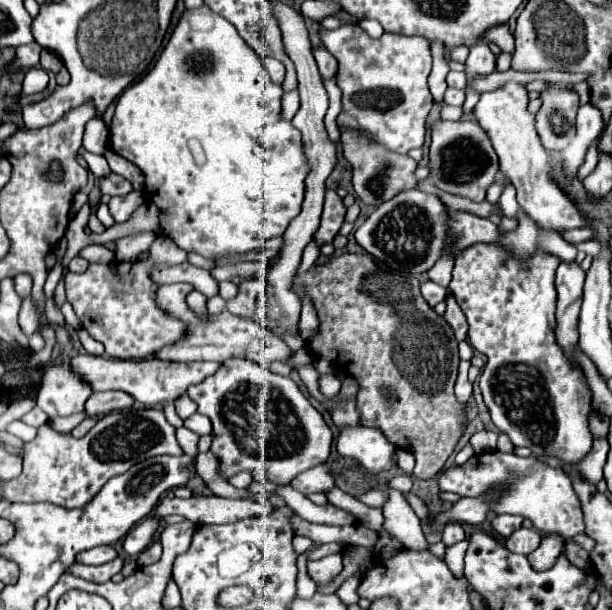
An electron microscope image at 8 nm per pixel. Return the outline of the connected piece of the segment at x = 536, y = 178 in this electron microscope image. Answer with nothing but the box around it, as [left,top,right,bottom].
[474,83,588,231]

